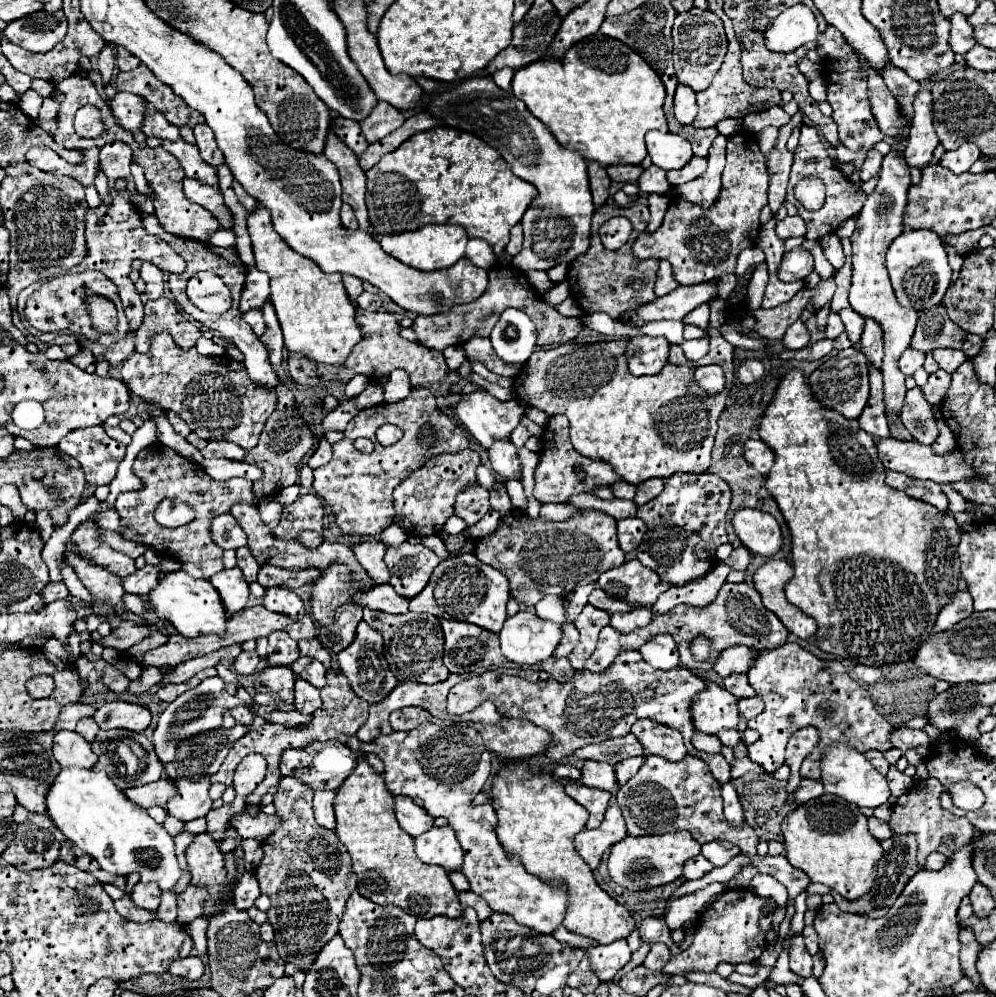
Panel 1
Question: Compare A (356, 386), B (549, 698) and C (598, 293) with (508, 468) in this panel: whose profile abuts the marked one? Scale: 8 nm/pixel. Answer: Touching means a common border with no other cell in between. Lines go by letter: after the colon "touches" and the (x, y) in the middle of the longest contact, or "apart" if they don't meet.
A: apart
B: apart
C: apart

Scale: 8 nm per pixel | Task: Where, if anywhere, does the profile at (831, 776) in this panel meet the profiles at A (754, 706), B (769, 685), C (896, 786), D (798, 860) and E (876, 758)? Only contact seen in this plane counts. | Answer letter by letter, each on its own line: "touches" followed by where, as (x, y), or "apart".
A: apart
B: touches (832, 746)
C: touches (888, 786)
D: touches (843, 798)
E: touches (873, 765)

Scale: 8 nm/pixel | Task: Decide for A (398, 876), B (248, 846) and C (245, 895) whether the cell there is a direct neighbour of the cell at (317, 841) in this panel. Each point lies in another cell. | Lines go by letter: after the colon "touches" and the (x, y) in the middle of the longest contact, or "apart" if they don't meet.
A: touches (348, 855)
B: touches (261, 859)
C: touches (257, 882)

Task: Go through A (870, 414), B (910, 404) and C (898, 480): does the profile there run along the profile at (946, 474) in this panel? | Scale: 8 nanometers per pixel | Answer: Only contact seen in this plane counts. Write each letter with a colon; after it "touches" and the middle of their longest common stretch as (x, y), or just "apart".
A: touches (881, 437)
B: touches (920, 442)
C: touches (913, 477)

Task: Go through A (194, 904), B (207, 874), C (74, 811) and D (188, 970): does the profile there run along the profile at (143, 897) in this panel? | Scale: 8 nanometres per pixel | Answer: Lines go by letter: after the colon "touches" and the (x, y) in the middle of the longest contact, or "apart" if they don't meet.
A: apart
B: apart
C: touches (153, 884)
D: apart

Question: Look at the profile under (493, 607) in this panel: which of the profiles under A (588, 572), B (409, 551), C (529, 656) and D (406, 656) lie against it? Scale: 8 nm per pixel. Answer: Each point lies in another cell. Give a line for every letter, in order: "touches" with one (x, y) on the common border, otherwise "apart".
A: touches (501, 574)
B: touches (428, 579)
C: touches (506, 618)
D: touches (433, 615)

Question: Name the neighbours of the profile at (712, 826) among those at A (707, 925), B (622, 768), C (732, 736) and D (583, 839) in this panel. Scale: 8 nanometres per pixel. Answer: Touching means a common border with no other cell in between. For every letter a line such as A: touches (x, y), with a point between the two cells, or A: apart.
A: apart
B: touches (636, 772)
C: apart
D: touches (623, 817)

